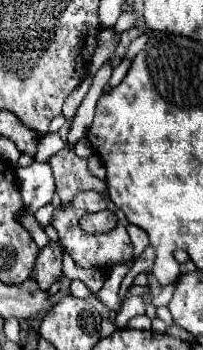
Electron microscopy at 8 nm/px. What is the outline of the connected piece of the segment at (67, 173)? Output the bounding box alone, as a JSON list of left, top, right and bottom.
[50,149,106,205]

